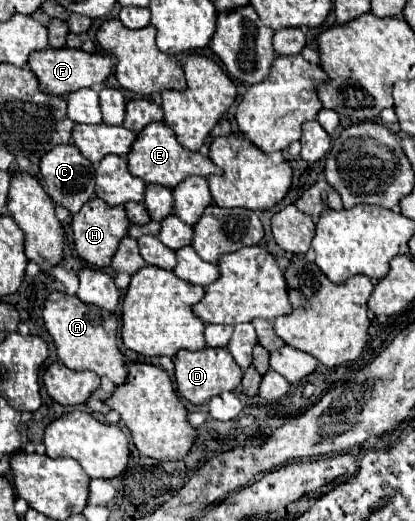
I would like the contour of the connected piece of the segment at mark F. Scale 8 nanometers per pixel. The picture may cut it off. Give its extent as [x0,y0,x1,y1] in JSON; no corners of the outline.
[28,48,116,96]

